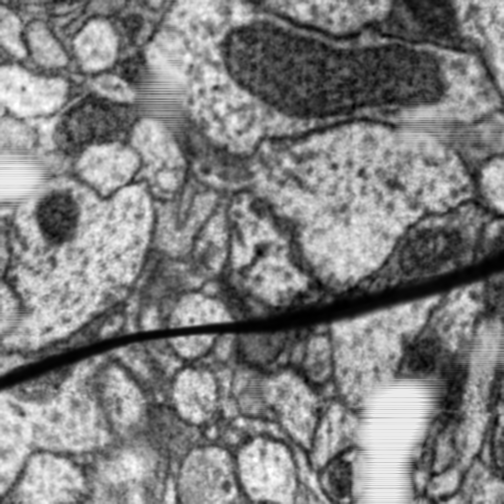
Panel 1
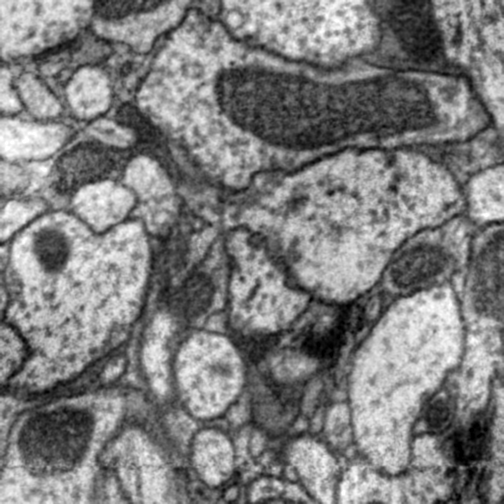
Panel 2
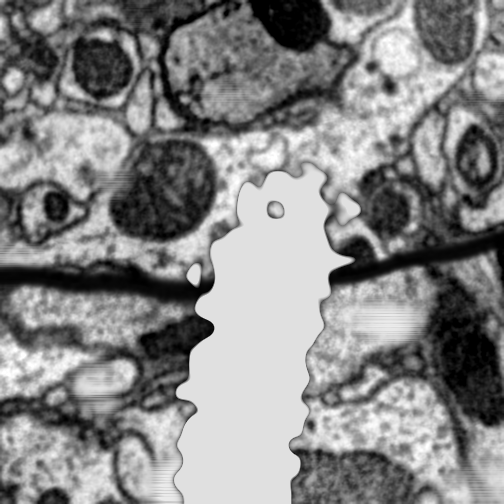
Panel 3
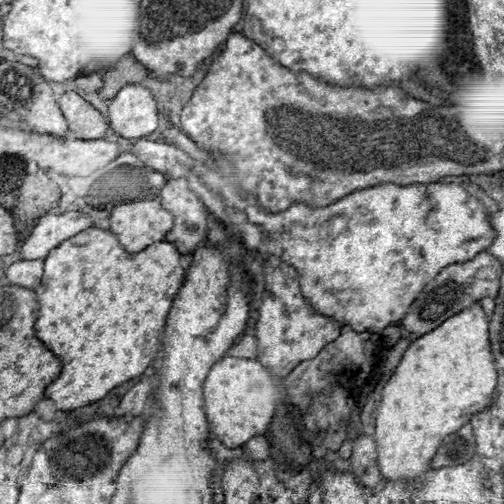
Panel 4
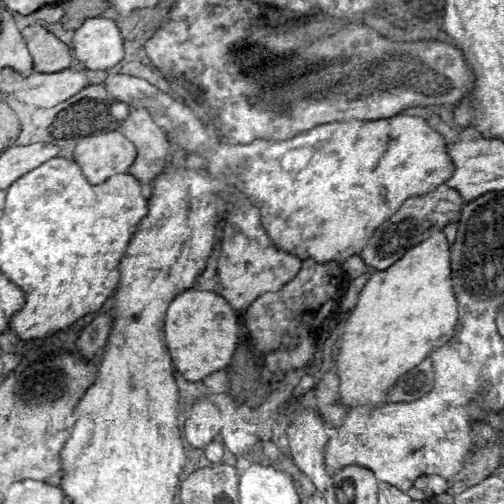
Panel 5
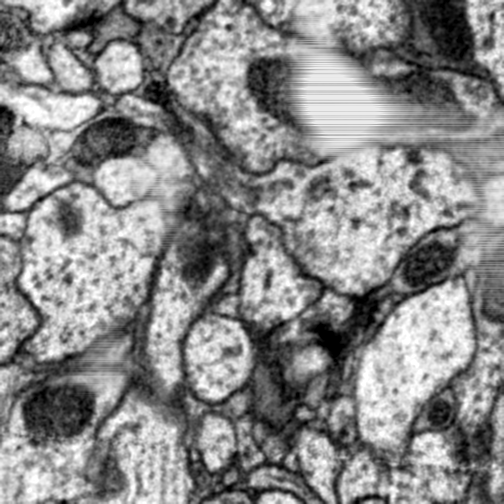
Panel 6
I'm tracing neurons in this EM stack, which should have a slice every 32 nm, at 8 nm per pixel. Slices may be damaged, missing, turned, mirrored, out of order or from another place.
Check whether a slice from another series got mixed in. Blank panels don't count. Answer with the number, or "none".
3

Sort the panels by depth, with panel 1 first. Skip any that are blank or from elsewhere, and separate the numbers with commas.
1, 2, 6, 4, 5

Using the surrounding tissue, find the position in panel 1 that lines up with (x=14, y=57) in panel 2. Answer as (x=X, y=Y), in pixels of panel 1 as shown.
(x=25, y=4)

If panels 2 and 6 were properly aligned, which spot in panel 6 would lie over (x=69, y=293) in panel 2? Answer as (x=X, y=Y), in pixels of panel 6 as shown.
(x=83, y=266)

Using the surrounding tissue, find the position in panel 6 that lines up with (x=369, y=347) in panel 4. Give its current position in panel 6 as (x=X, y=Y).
(x=350, y=309)

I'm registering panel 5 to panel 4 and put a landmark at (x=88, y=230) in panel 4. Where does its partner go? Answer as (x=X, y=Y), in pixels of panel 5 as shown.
(x=50, y=162)

